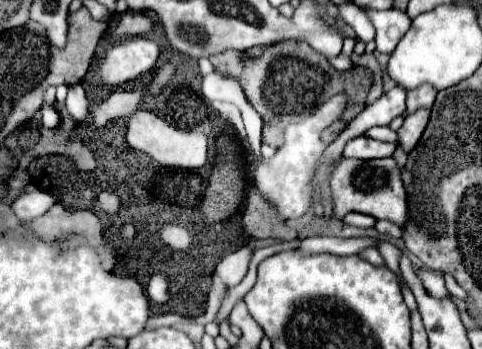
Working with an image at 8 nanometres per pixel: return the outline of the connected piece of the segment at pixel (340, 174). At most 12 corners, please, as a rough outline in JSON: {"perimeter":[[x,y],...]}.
{"perimeter":[[342,157],[330,173],[332,217],[406,221],[394,159]]}

